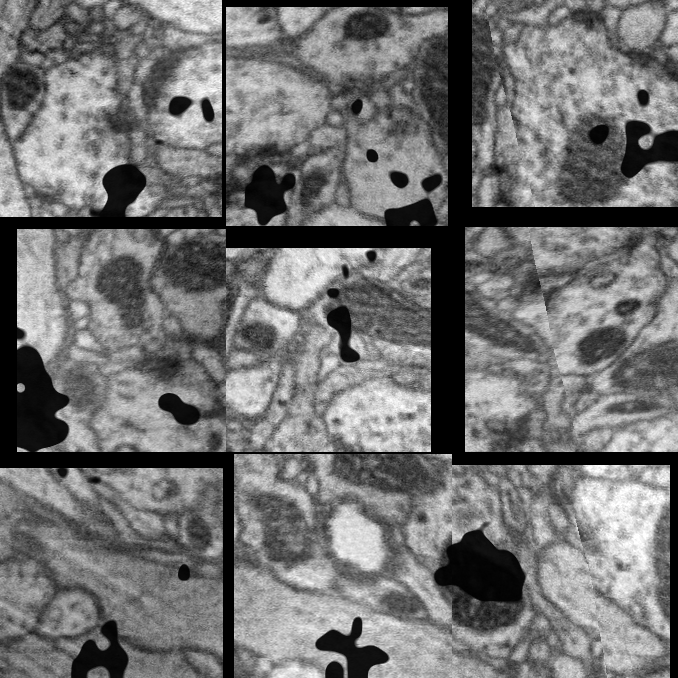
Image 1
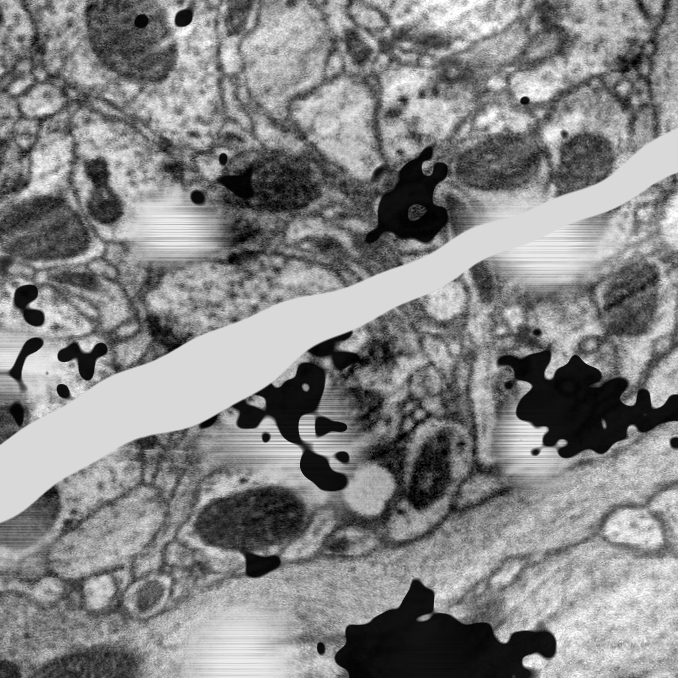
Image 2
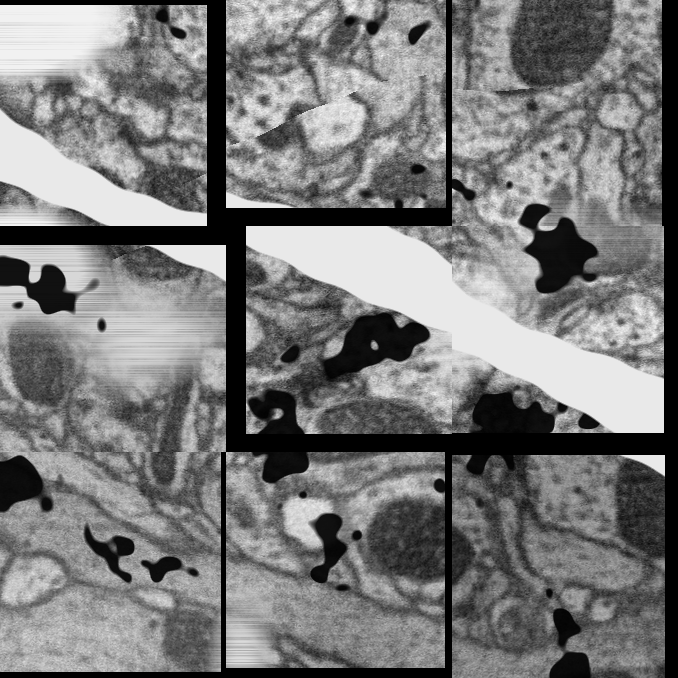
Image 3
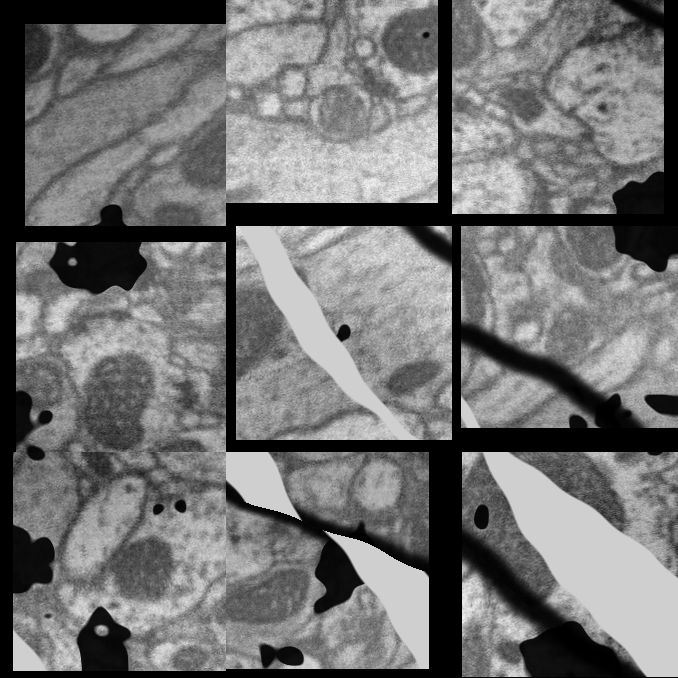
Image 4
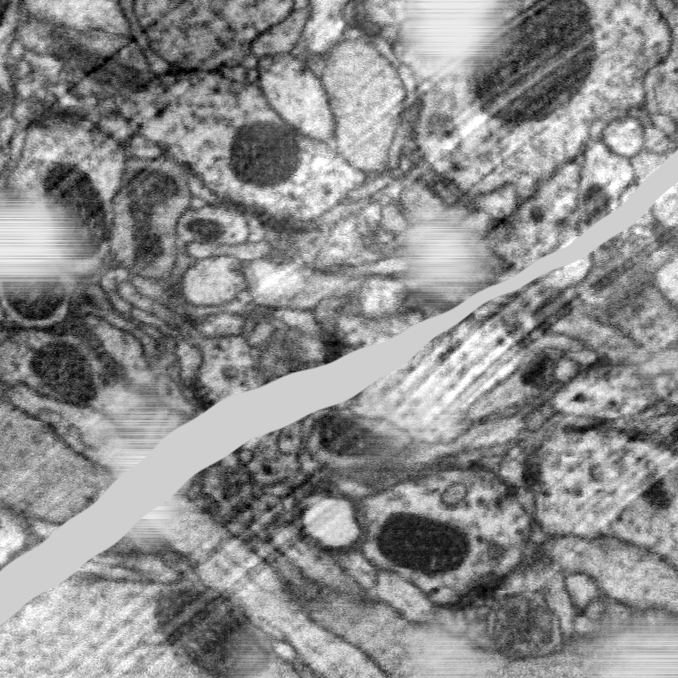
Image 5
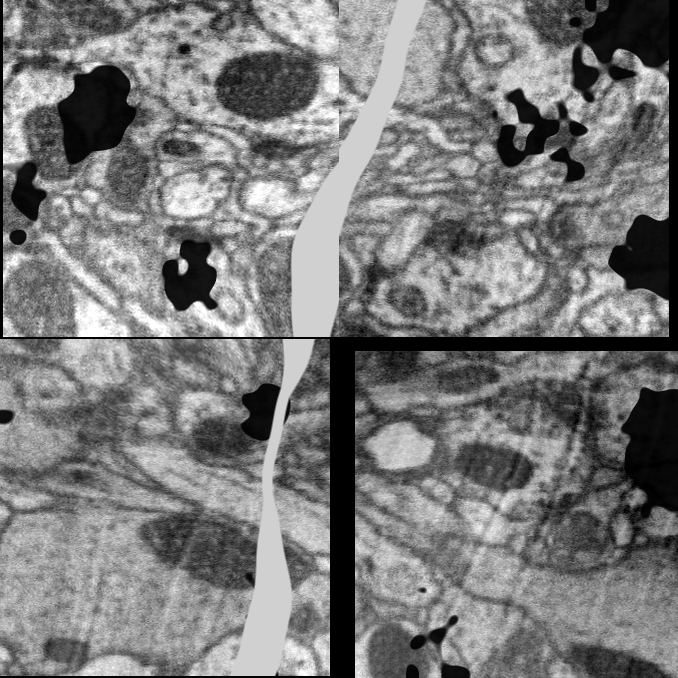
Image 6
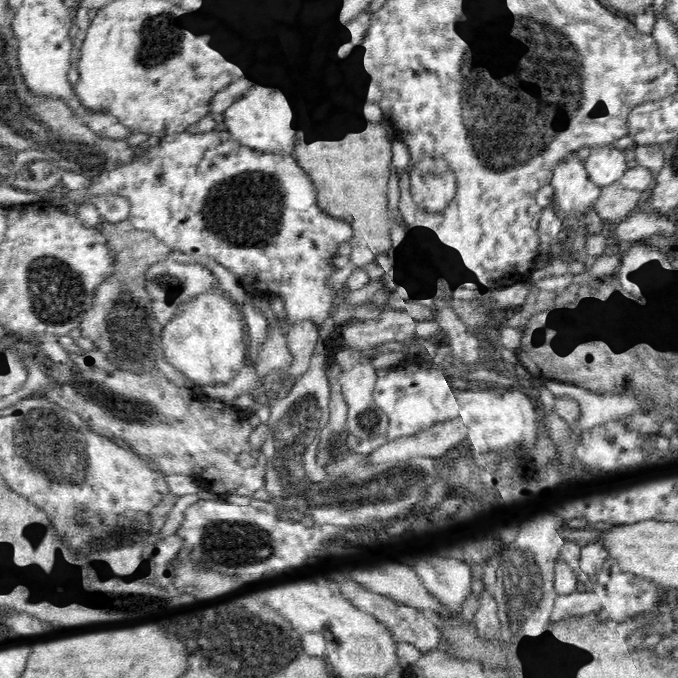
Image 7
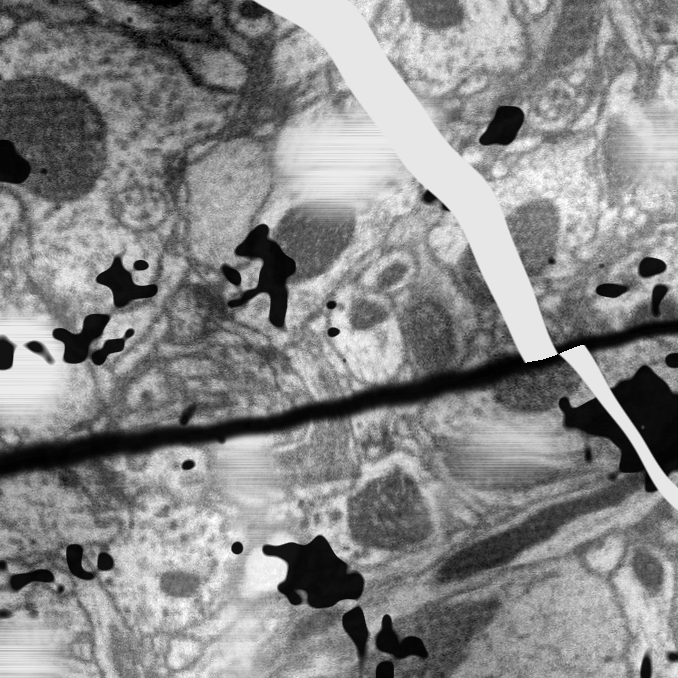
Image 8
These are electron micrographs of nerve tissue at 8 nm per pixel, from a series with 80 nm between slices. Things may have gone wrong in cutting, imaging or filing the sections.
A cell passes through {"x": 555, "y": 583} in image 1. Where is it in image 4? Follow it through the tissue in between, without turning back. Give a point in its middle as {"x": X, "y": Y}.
{"x": 263, "y": 53}

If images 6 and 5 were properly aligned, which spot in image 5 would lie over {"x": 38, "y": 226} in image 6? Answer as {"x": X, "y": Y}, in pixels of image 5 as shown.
{"x": 61, "y": 305}

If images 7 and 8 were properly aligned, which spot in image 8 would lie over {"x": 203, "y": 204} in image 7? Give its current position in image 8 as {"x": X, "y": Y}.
{"x": 350, "y": 217}

